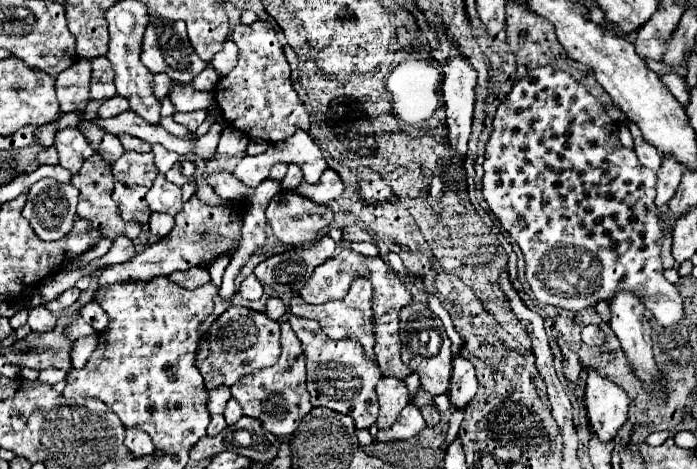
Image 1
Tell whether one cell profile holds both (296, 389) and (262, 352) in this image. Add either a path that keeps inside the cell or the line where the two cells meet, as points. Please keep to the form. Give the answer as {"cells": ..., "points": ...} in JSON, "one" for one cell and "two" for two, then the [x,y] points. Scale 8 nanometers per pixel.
{"cells":"two","points":[[237,383],[245,376],[254,375],[255,372],[274,366],[276,361],[279,361],[281,353],[280,324]]}

